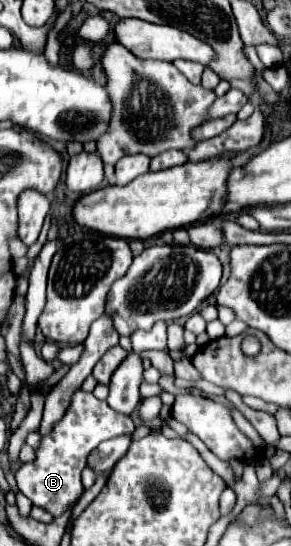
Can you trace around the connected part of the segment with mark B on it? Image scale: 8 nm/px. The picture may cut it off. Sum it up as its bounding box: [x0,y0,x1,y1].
[16,388,134,516]

